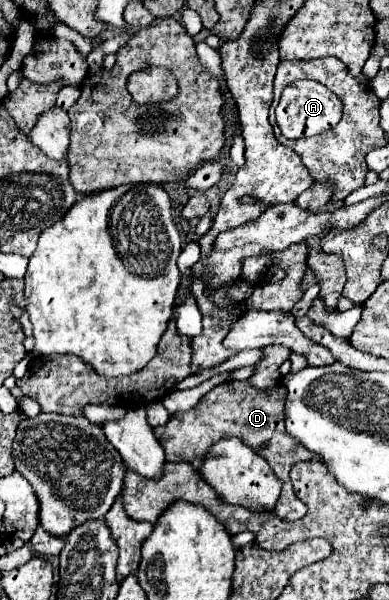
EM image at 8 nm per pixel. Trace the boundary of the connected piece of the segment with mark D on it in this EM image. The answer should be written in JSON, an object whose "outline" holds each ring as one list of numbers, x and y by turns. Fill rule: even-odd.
{"outline":[[226,381,224,385,216,385,208,391,194,409,180,411,170,417,166,425,154,427,156,439,164,445,168,461,190,461,196,469,204,459,204,453,216,443,220,437,244,437,244,443,252,447,260,457,268,461,274,475,282,481,282,493,276,501,276,515,286,521,296,521,306,515,306,505,296,497,290,483,290,469,296,461,316,459,314,453,308,453,298,441,288,437,284,429,284,397,286,391,276,387,276,393,268,393,268,397,260,397,248,381]]}

